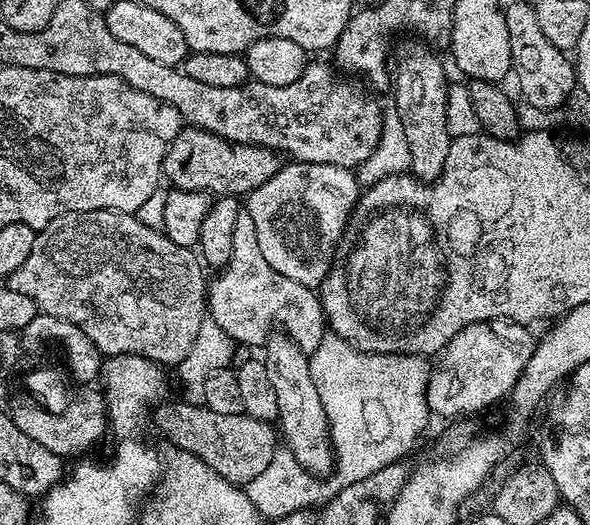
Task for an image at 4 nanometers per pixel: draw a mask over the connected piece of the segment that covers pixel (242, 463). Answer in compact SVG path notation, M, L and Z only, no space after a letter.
M161 401L154 410L154 422L156 418L157 428L168 437L165 439L202 460L202 464L230 480L230 484L247 487L248 482L254 480L254 476L262 476L270 460L274 460L278 430L273 423L263 422L246 413L214 412L206 404L191 406L188 402L168 401Z

